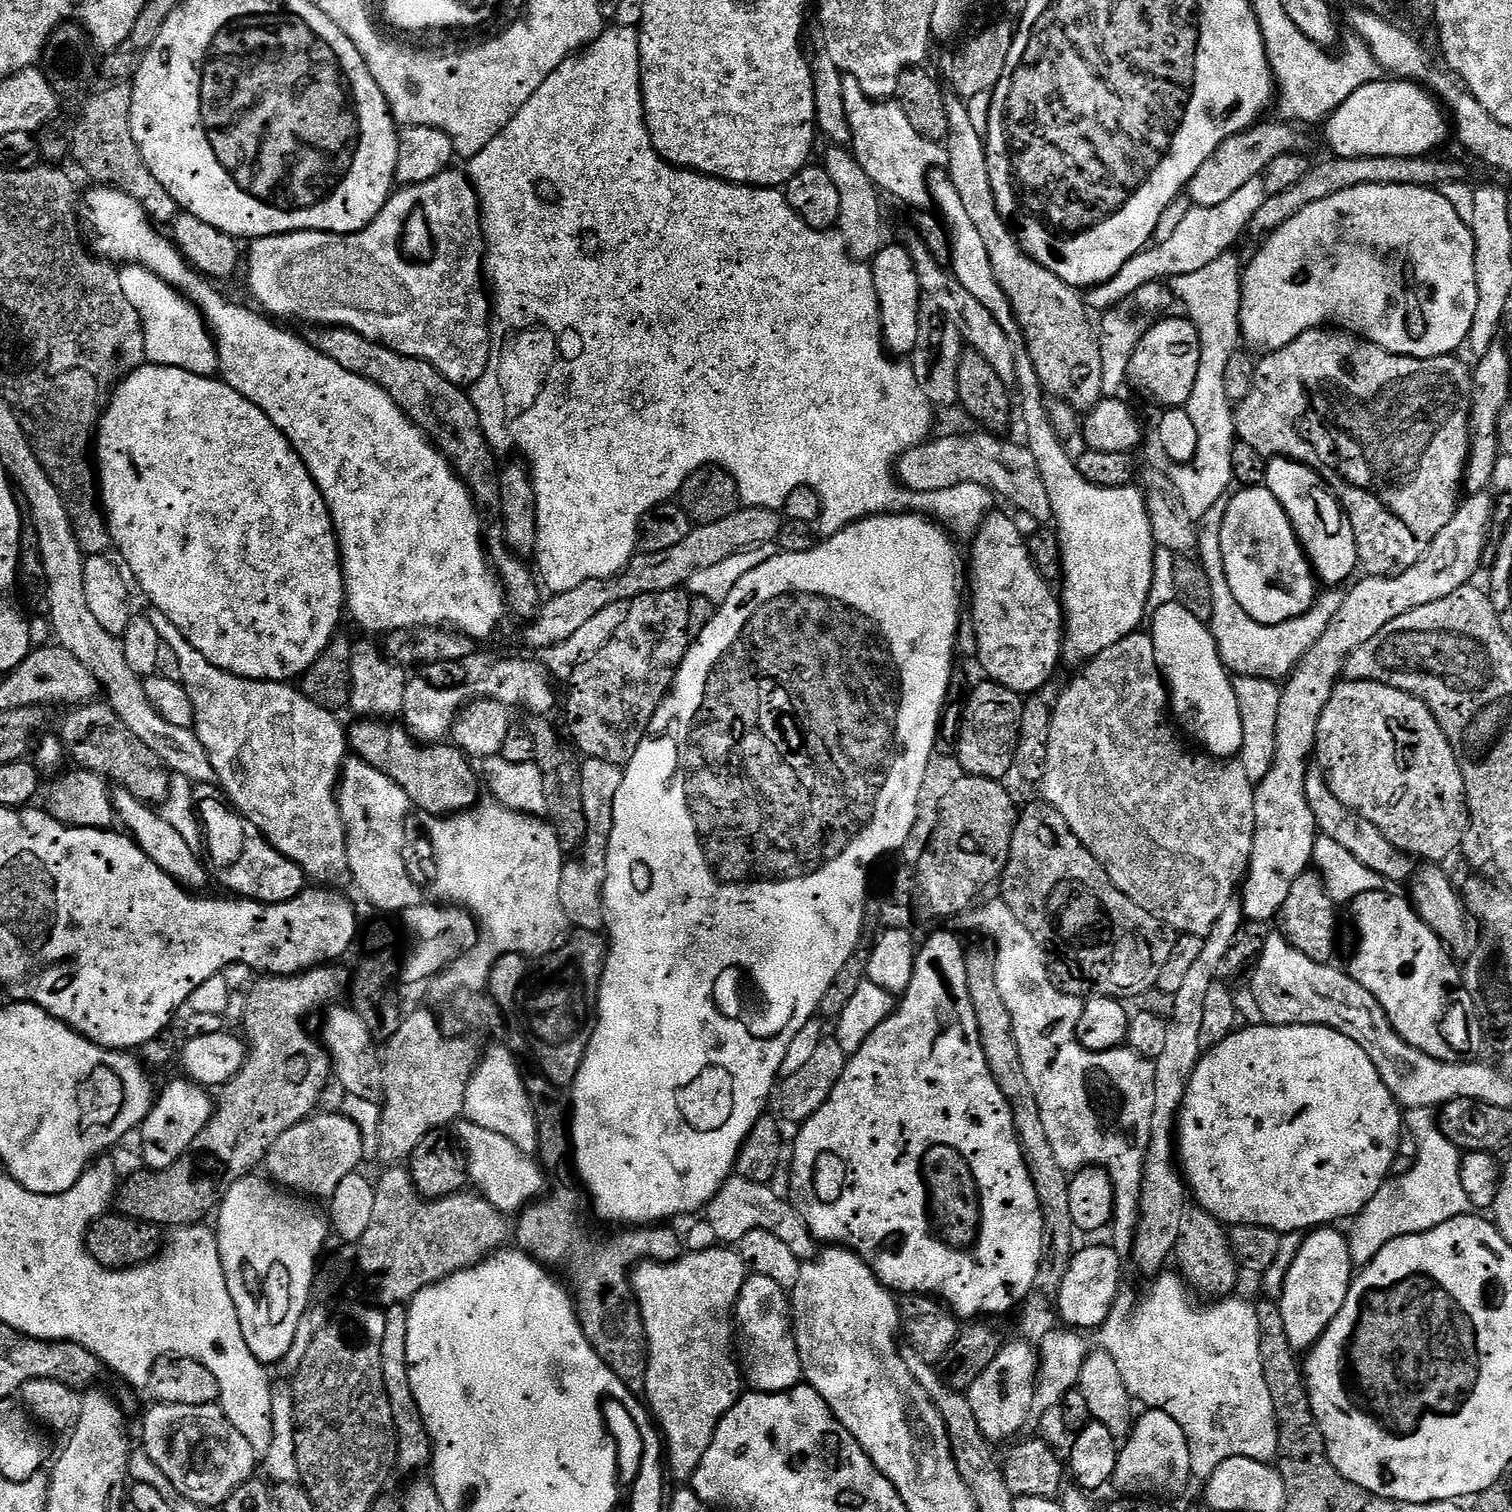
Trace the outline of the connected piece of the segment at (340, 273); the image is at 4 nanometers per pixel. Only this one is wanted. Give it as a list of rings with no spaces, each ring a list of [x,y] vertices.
[[[449,170],[442,174],[430,178],[428,181],[420,183],[413,183],[413,188],[404,188],[393,194],[388,204],[381,211],[381,214],[372,224],[366,226],[360,232],[288,232],[284,236],[261,236],[255,241],[256,248],[260,251],[260,257],[256,260],[256,280],[260,283],[260,300],[269,308],[267,311],[273,317],[276,316],[293,316],[296,320],[309,320],[312,324],[320,324],[319,326],[337,326],[340,328],[350,328],[354,332],[360,332],[381,344],[385,348],[400,353],[402,356],[411,356],[414,360],[428,360],[435,367],[439,368],[444,376],[454,384],[461,386],[471,386],[476,380],[482,379],[484,374],[493,367],[492,365],[492,308],[494,312],[494,300],[488,297],[488,292],[484,289],[484,272],[486,276],[486,225],[482,219],[482,197],[475,184],[463,171],[456,172],[457,170]]]

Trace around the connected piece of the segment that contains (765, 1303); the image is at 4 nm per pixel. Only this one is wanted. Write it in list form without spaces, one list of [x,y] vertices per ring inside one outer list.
[[[749,1275],[736,1301],[735,1319],[748,1335],[748,1352],[752,1355],[750,1384],[757,1392],[787,1392],[801,1383],[800,1348],[792,1337],[788,1300],[780,1285],[781,1281],[775,1276]]]

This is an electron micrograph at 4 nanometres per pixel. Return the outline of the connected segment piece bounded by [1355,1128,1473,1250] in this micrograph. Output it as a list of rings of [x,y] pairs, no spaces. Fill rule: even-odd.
[[[1436,1128],[1430,1129],[1420,1140],[1420,1161],[1409,1172],[1395,1176],[1370,1198],[1355,1221],[1361,1242],[1369,1244],[1372,1250],[1384,1248],[1403,1236],[1429,1232],[1442,1226],[1442,1222],[1450,1222],[1471,1211],[1473,1197],[1464,1182],[1460,1148]]]

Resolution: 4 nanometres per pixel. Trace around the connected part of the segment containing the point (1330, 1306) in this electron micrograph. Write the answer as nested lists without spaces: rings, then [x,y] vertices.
[[[1325,1226],[1305,1237],[1280,1291],[1280,1313],[1286,1323],[1287,1338],[1294,1348],[1306,1350],[1318,1344],[1329,1325],[1341,1317],[1340,1312],[1349,1294],[1352,1294],[1354,1271],[1342,1251],[1346,1240],[1336,1230],[1335,1227]]]

